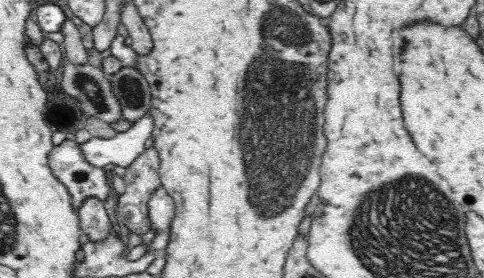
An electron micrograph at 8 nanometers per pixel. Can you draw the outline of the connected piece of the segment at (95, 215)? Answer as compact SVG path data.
M94 197L87 198L80 205L77 214L80 232L89 238L88 241L101 243L112 232L112 224L102 201Z

